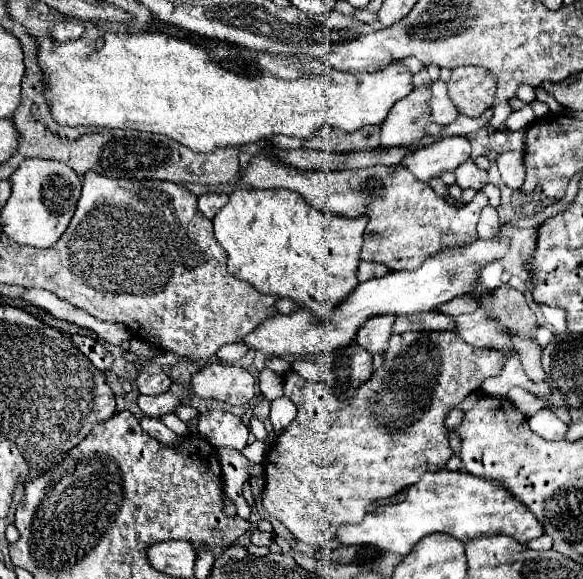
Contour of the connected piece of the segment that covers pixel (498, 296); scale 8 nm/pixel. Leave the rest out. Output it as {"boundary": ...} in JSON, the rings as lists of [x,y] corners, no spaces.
{"boundary":[[[499,285],[497,289],[491,289],[485,295],[477,297],[477,305],[485,309],[487,317],[501,323],[509,335],[523,337],[523,339],[535,339],[537,335],[537,317],[527,305],[527,299],[521,291],[517,291],[511,285]]]}

